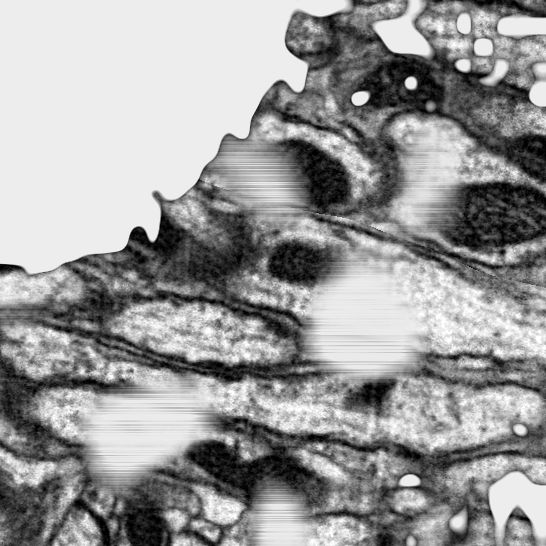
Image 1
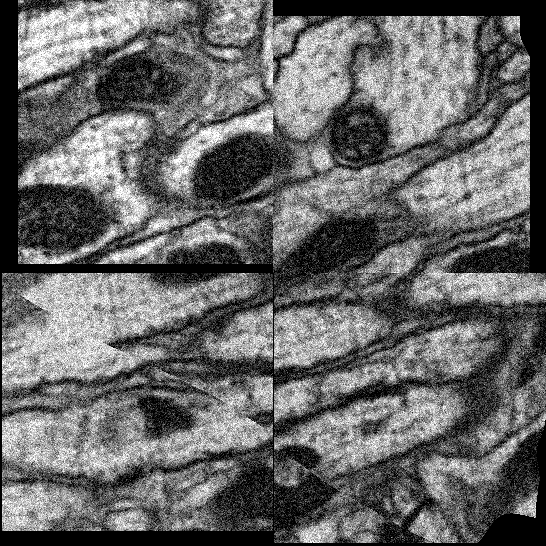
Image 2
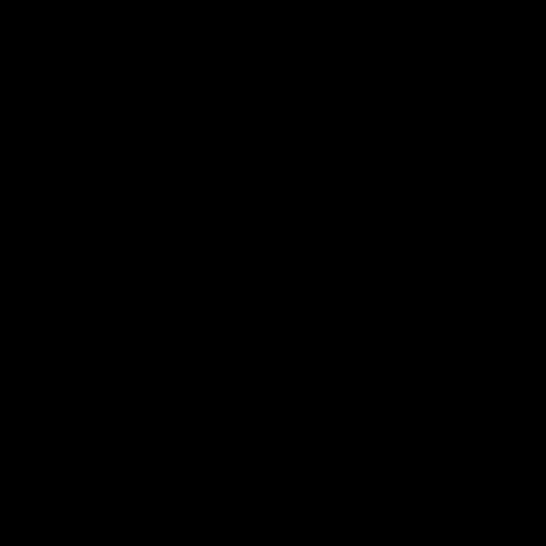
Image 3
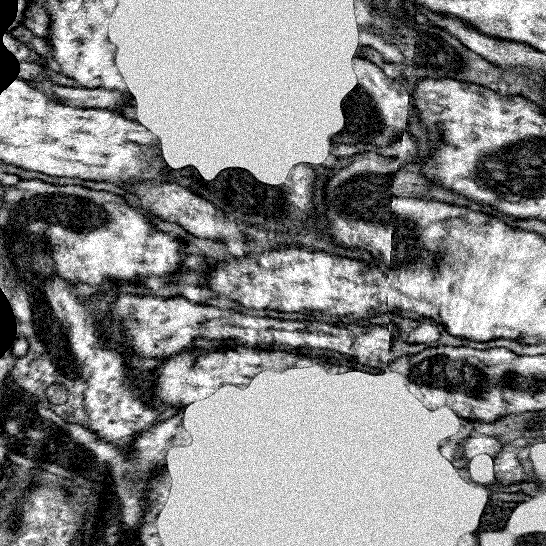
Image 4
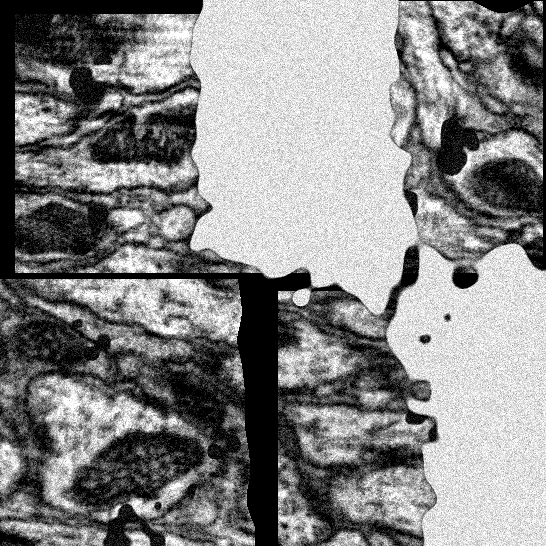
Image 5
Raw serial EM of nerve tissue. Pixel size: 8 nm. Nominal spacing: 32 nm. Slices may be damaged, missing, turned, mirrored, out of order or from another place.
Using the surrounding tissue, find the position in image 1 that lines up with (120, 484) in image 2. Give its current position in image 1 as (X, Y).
(418, 462)

